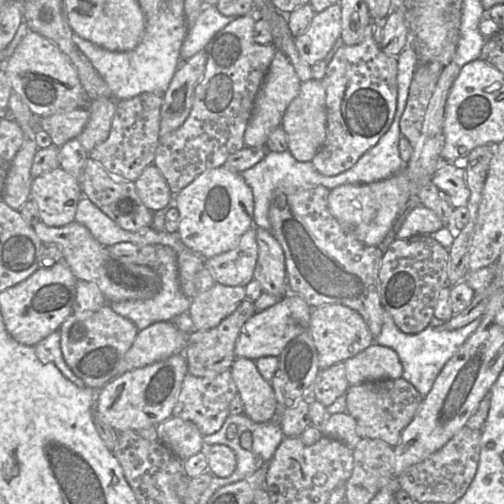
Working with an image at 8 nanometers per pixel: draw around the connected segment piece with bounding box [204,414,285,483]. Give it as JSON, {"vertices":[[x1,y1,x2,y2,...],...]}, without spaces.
{"vertices":[[244,414,234,416,229,415,219,431,204,436,204,445,211,446,220,444,229,447,238,456,238,467,229,477,219,478,212,476,210,482,222,481,231,477,232,480,234,480,234,483,246,479,256,471,257,461,263,460,265,463,269,462,284,438,281,428,276,423,275,419,272,419,269,422,256,423]]}

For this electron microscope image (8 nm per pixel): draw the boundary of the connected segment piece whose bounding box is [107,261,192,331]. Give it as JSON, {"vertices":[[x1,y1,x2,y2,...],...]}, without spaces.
{"vertices":[[168,261,163,267,157,267,155,272,160,278,160,288,154,297,107,302,115,313,131,321,138,331,153,323,172,321,178,315,187,313,192,302,180,288,175,261]]}

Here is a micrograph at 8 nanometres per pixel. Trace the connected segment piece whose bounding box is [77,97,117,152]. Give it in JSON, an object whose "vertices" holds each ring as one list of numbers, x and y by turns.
{"vertices":[[101,97,92,100,89,121,77,137,87,152,90,152,108,138,116,108,115,98]]}

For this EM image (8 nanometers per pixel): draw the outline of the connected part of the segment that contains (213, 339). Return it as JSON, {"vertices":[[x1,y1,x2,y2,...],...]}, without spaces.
{"vertices":[[245,299,216,327,205,331,191,331,183,353,186,358,188,373,196,377,212,378,230,370,236,359,234,353,235,342,243,325,254,313,254,304]]}

